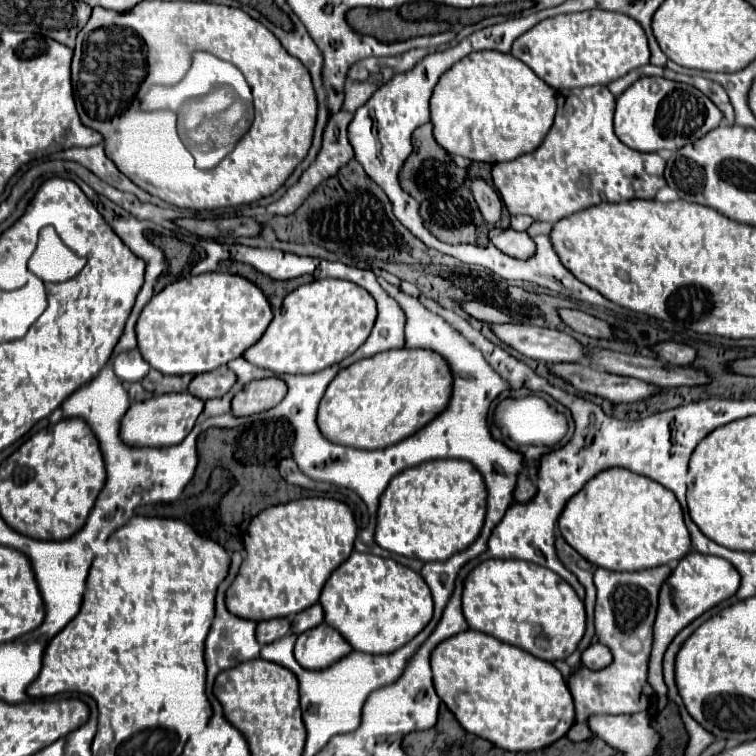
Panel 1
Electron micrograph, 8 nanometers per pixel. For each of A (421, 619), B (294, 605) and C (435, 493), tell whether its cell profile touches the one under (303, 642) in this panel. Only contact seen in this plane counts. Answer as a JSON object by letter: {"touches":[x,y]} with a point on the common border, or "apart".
{"A":{"touches":[340,634]},"B":"apart","C":"apart"}

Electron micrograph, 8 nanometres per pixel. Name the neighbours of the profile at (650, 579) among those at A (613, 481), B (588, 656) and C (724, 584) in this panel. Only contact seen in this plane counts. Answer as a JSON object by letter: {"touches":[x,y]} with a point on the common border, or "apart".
{"A":{"touches":[634,571]},"B":{"touches":[605,666]},"C":{"touches":[650,655]}}

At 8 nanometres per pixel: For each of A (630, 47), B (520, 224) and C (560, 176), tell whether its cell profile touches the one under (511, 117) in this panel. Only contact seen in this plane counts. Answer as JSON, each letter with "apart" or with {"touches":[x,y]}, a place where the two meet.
{"A":{"touches":[533,70]},"B":"apart","C":{"touches":[541,142]}}

